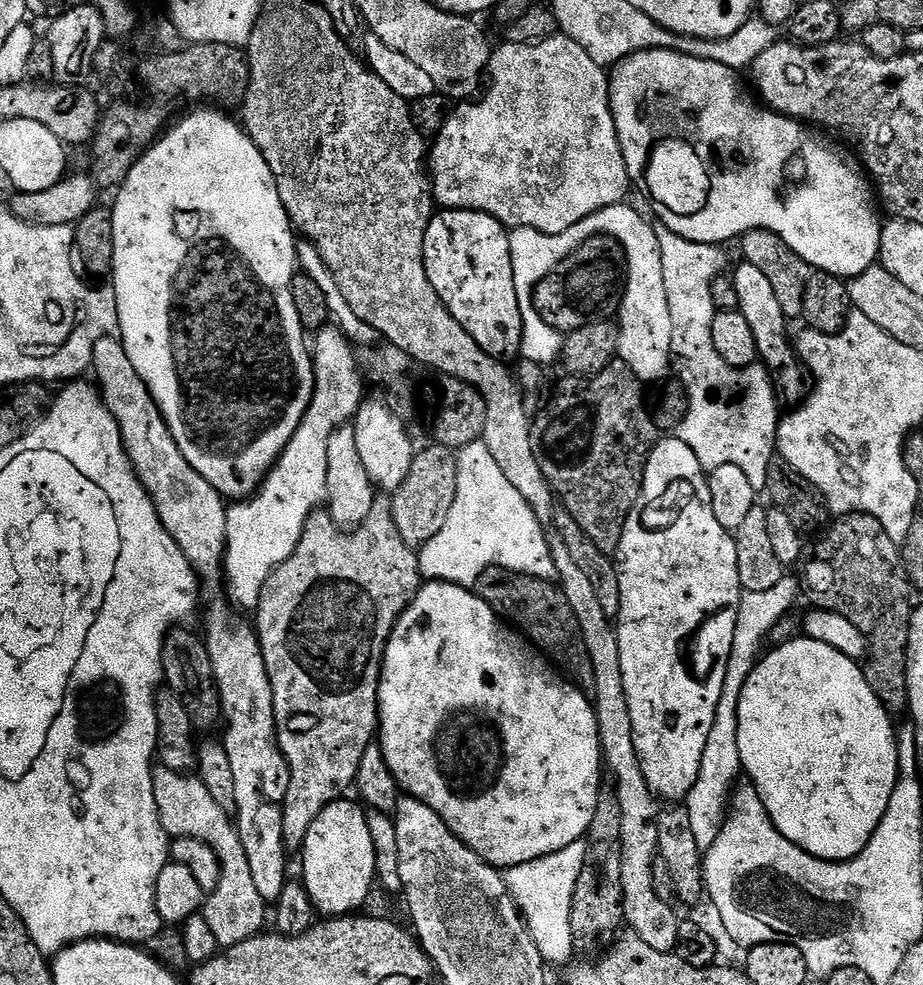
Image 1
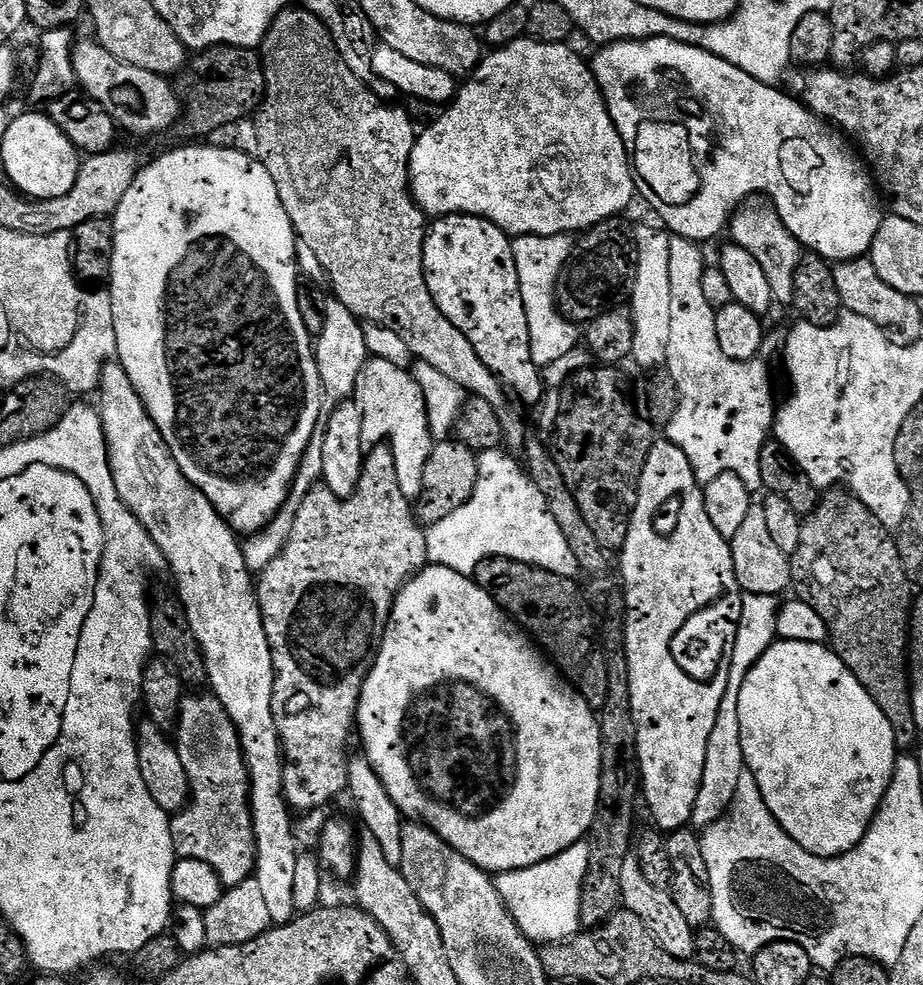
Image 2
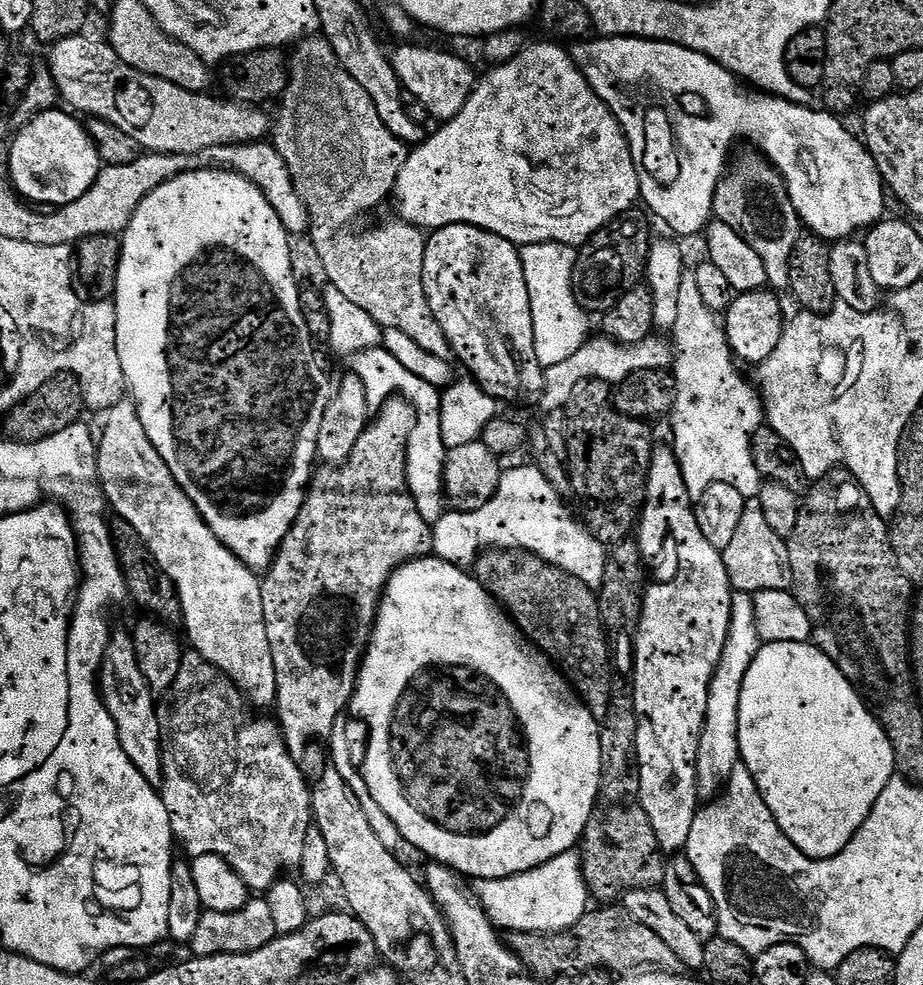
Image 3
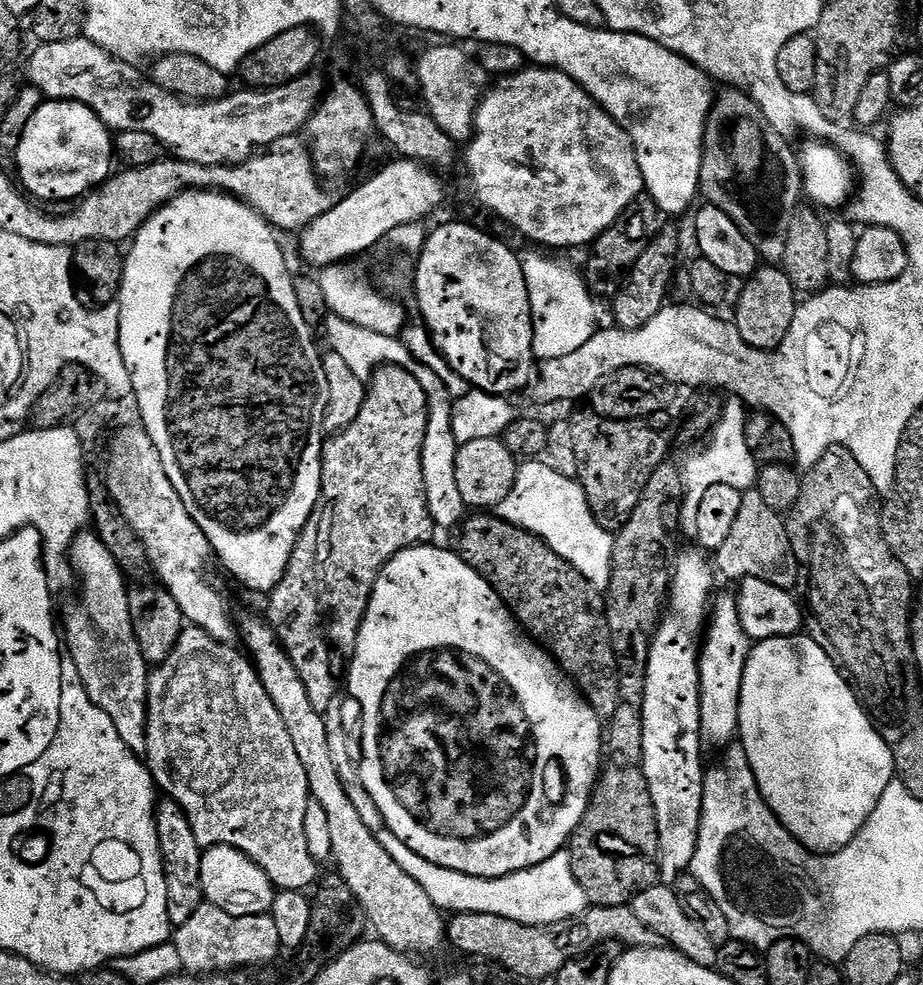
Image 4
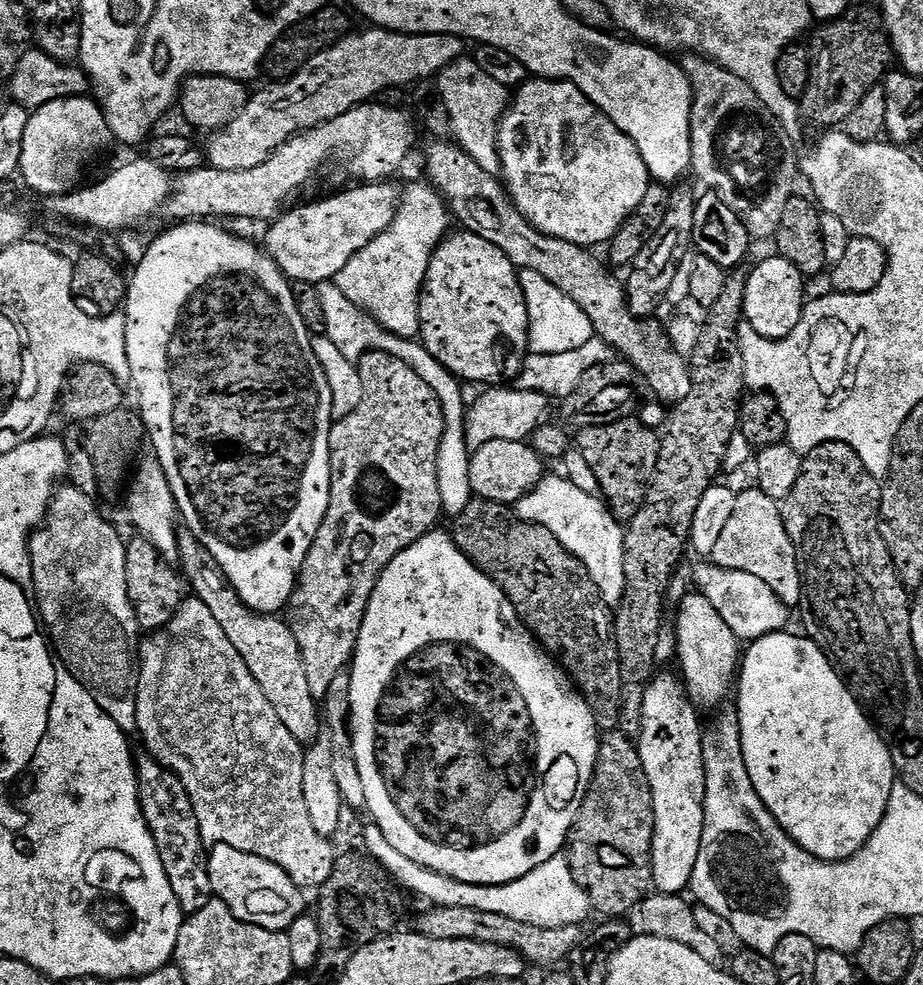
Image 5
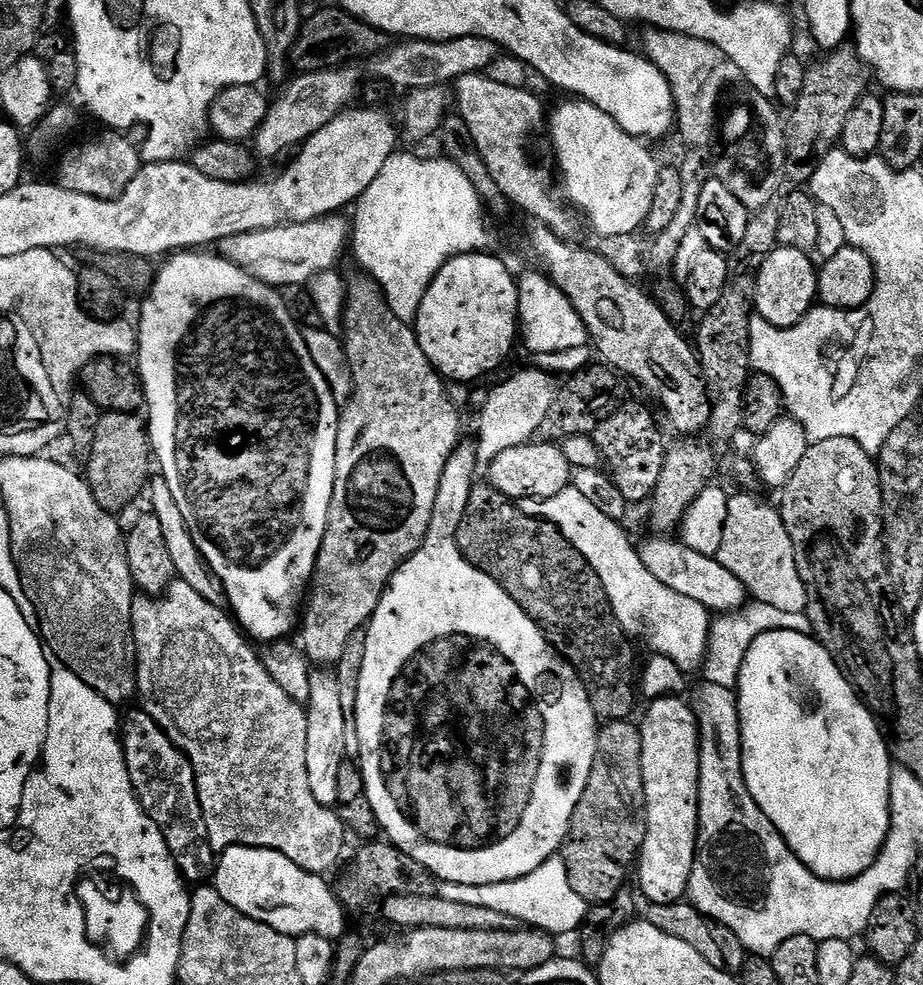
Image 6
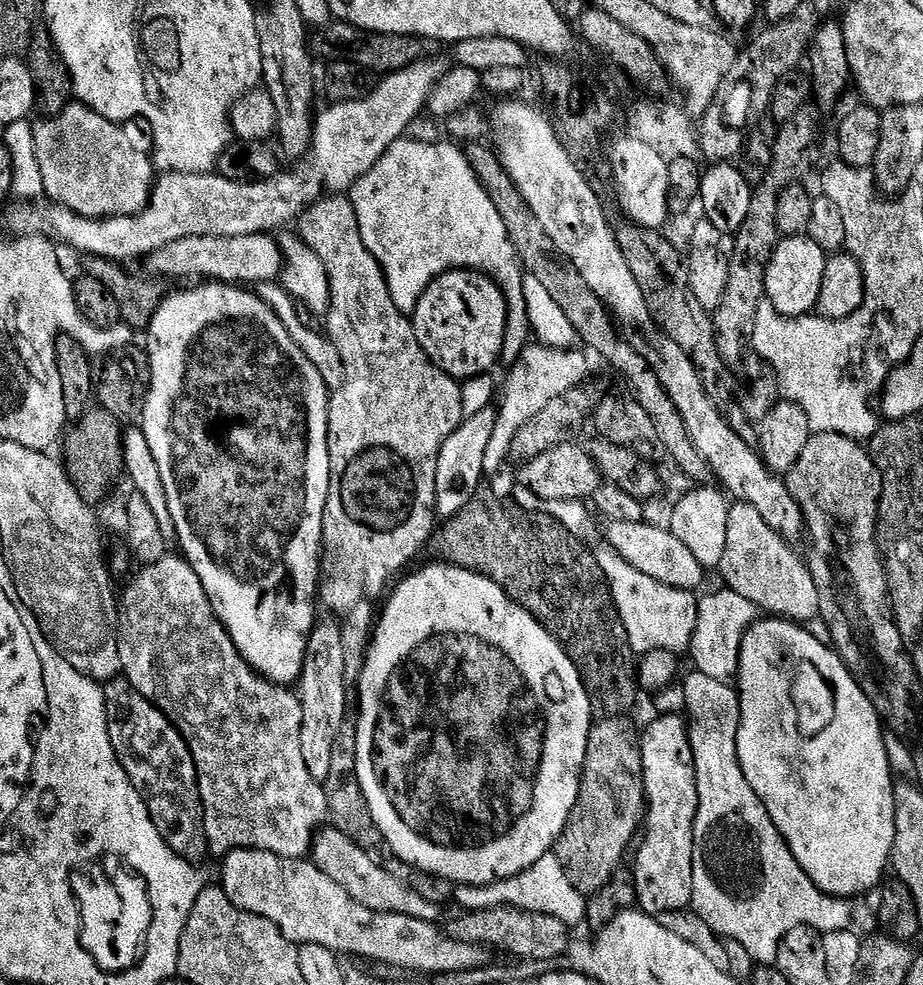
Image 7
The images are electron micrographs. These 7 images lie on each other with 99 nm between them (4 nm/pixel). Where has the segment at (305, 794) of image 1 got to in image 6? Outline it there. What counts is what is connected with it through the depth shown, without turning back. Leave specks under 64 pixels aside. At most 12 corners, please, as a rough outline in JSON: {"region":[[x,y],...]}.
{"region":[[359,274],[334,494],[299,629],[334,666],[420,549],[457,437]]}

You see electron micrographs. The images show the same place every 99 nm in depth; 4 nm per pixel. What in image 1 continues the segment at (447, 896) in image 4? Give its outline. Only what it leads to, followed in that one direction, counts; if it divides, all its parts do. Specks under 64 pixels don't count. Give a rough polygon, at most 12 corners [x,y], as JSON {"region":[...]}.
{"region":[[584,840],[503,873],[549,965],[565,963]]}

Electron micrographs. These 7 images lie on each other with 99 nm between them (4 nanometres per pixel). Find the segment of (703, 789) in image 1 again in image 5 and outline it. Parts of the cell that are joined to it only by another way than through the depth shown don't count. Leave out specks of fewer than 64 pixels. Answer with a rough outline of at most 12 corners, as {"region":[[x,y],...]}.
{"region":[[704,596],[676,616],[678,672],[697,709],[733,691],[742,642]]}

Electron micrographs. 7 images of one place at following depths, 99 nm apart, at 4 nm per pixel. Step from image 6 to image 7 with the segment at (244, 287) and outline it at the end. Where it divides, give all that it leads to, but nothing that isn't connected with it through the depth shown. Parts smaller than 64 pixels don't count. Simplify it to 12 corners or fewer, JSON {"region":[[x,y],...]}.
{"region":[[244,286],[165,295],[142,409],[179,551],[277,686],[318,623],[314,362]]}

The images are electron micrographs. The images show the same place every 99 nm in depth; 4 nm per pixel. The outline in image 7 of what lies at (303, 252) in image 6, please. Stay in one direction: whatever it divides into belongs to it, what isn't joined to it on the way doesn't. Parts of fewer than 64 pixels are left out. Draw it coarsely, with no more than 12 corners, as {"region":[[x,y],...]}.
{"region":[[271,235],[178,238],[146,257],[153,277],[233,286],[272,282]]}

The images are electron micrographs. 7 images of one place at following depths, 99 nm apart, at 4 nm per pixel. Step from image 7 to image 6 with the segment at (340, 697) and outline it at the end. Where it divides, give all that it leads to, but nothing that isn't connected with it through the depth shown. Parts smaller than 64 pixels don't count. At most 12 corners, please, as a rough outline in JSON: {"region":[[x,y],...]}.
{"region":[[313,671],[306,774],[322,806],[338,800],[345,763],[338,682]]}

